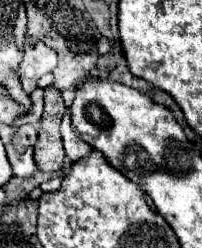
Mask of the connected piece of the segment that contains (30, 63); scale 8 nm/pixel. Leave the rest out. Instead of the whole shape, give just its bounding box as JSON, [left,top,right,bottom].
[17,42,57,94]

